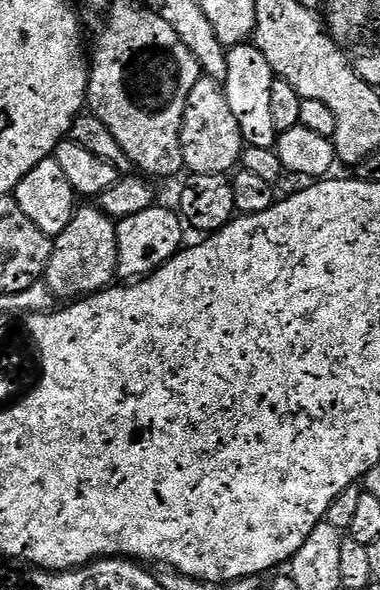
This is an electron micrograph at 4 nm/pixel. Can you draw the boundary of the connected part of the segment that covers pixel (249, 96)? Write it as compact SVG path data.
M252 44L232 47L227 53L227 78L223 89L227 96L227 104L231 104L231 112L235 112L235 120L239 120L239 132L246 146L274 149L277 145L277 129L271 117L271 84L274 80L271 64L263 52L259 52Z

